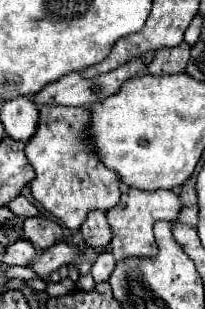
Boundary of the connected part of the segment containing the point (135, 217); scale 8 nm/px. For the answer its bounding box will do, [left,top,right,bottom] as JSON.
[106,189,182,261]

